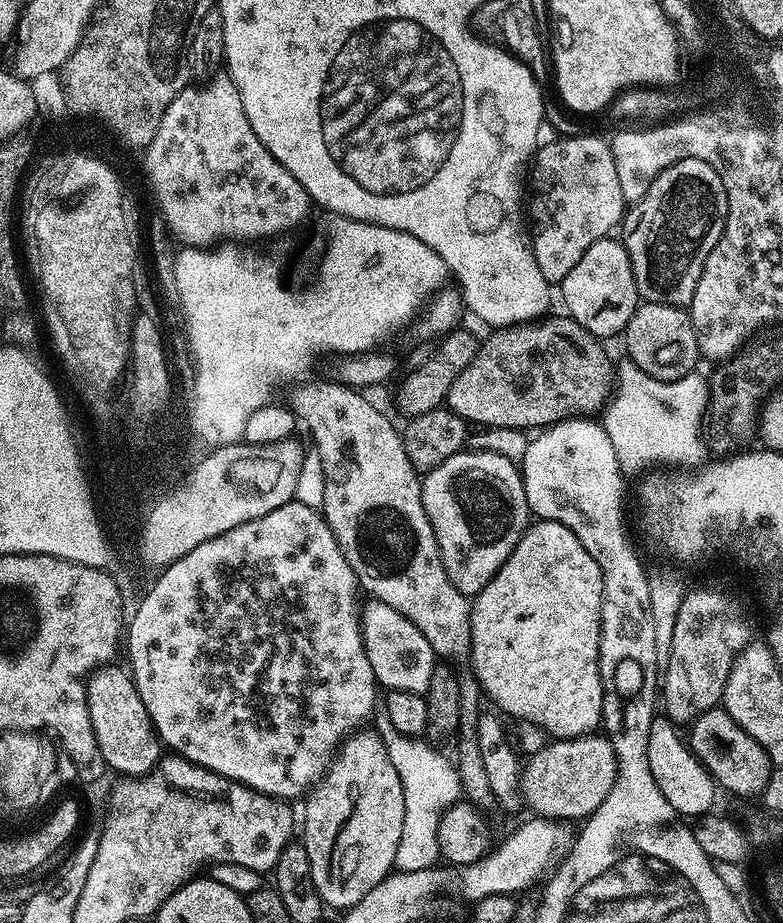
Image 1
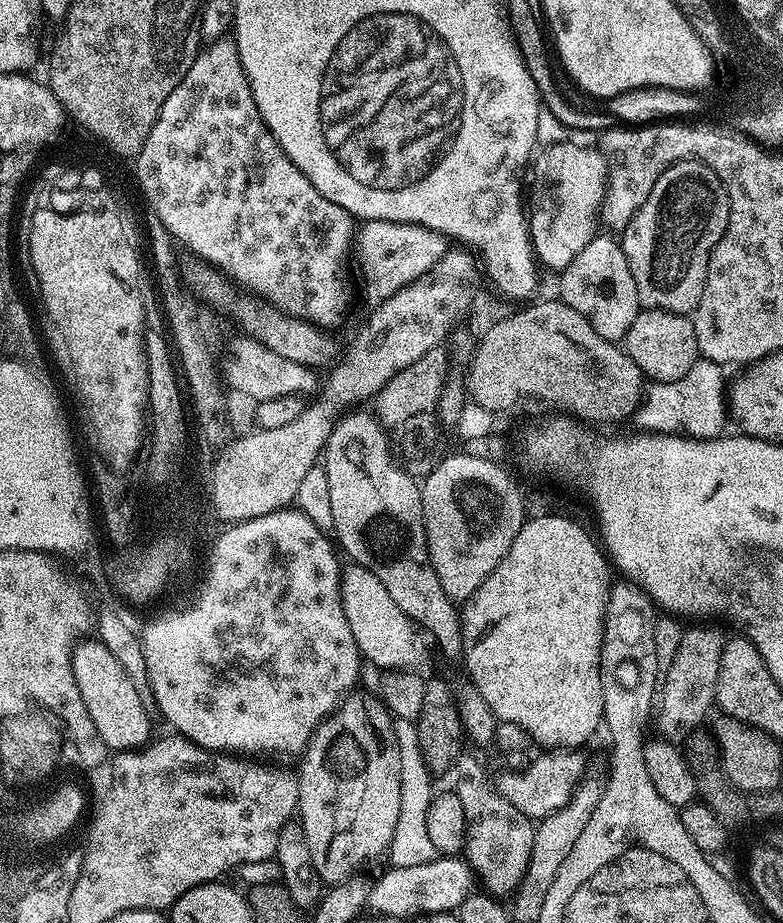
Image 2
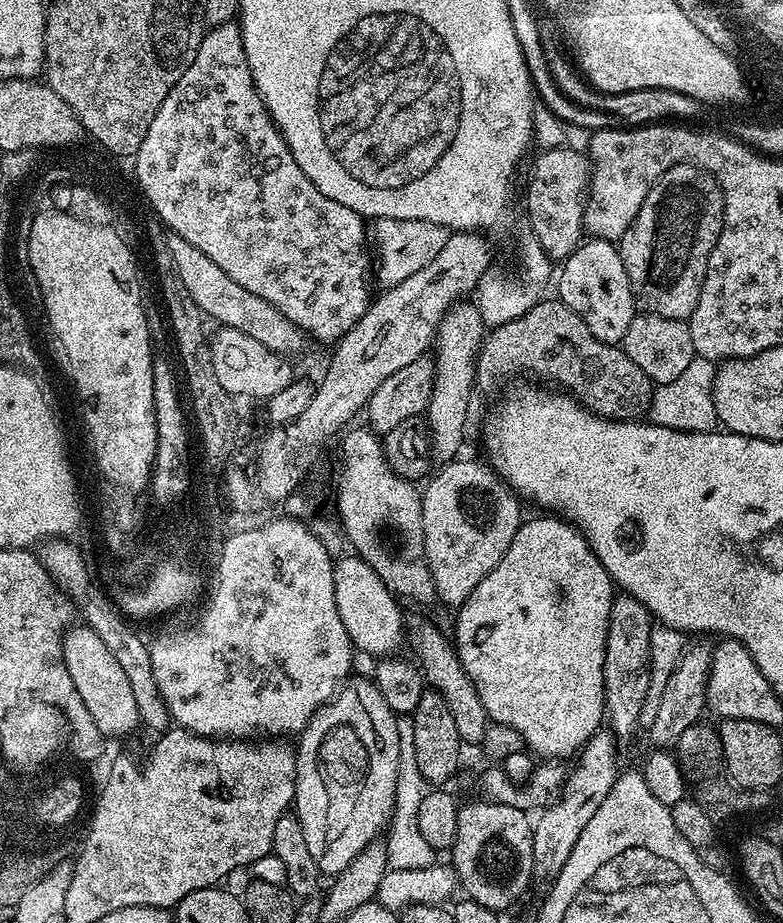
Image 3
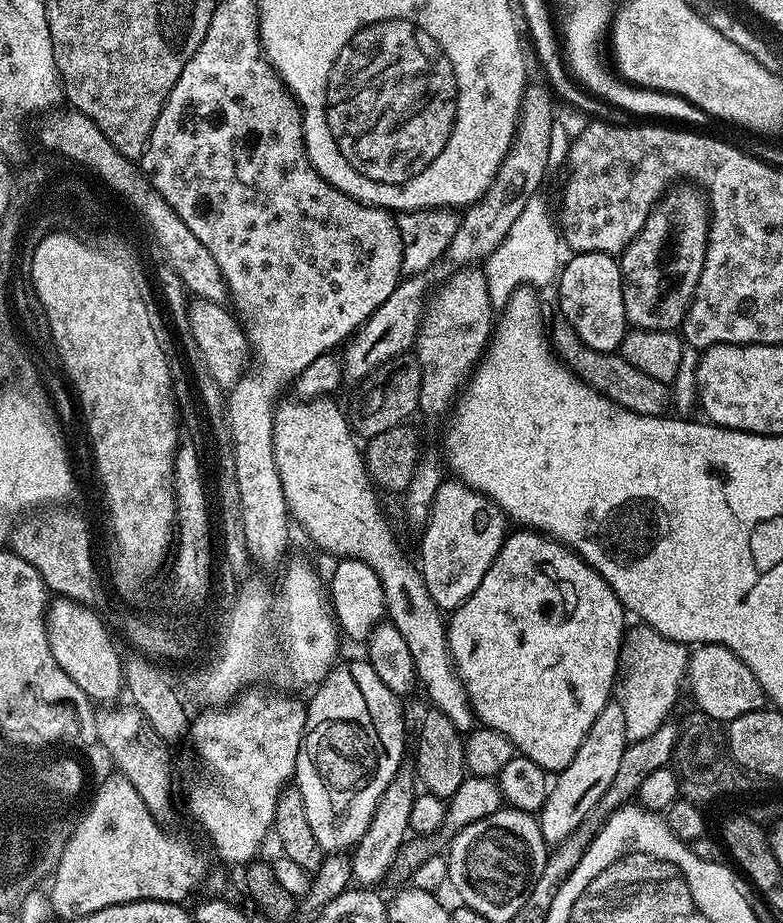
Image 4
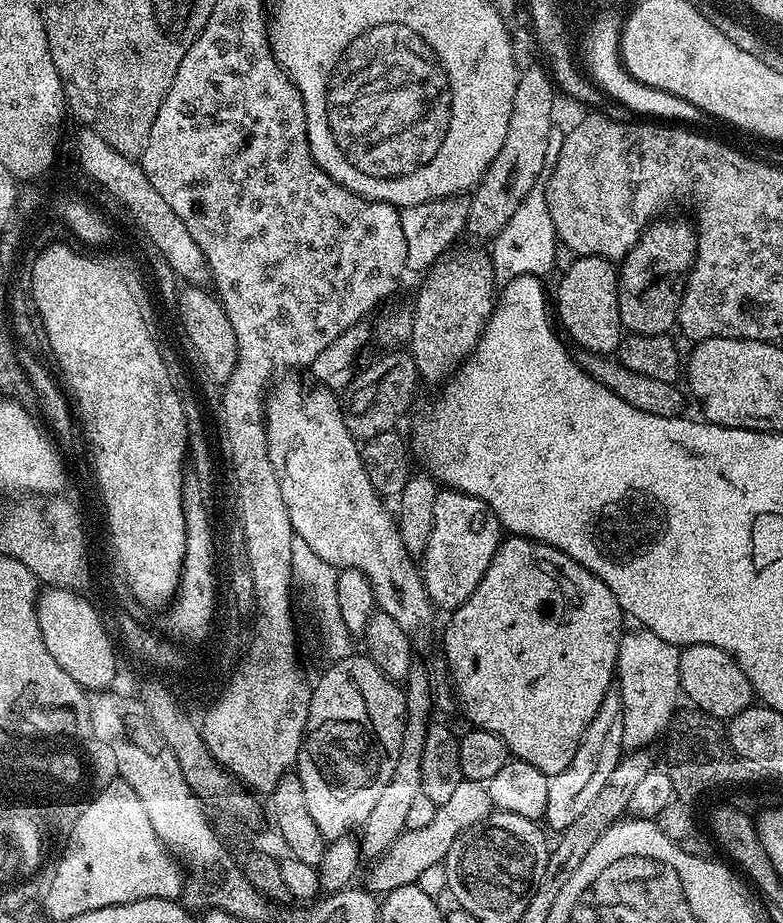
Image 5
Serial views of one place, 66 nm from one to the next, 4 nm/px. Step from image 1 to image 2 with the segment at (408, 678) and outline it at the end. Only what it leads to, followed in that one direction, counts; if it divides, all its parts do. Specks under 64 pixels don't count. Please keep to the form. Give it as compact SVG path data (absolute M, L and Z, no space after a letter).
M345 565L340 576L340 593L346 622L350 625L361 657L367 663L370 661L386 672L418 669L426 654L423 635L408 615L394 603L390 593L372 572L357 565Z

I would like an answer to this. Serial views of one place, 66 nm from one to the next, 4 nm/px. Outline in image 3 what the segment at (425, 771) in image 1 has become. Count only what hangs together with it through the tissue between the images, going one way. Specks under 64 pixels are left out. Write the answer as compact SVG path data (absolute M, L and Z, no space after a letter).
M397 719L398 742L400 743L400 765L398 766L398 778L396 779L396 797L392 807L392 818L388 821L386 837L383 843L388 858L388 867L391 870L422 870L437 863L437 849L422 838L422 830L418 830L418 806L422 806L422 800L426 791L426 782L418 770L418 758L414 754L414 726L411 719Z

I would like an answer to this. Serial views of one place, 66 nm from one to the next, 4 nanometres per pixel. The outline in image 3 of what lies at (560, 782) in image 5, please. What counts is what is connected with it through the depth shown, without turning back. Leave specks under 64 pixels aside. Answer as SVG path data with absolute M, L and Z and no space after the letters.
M601 730L584 743L575 757L576 765L567 773L564 789L553 804L535 817L532 837L534 838L534 870L533 877L537 881L551 881L566 866L566 858L570 858L570 850L574 850L574 842L578 842L582 830L586 830L586 822L594 818L598 806L606 802L606 794L614 786L618 775L616 768L617 737L611 731Z

